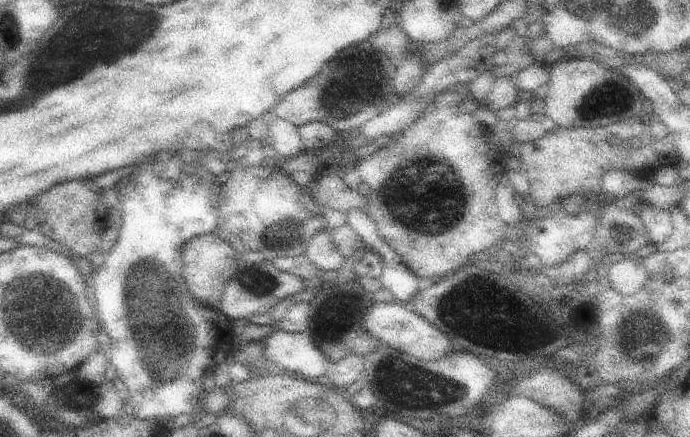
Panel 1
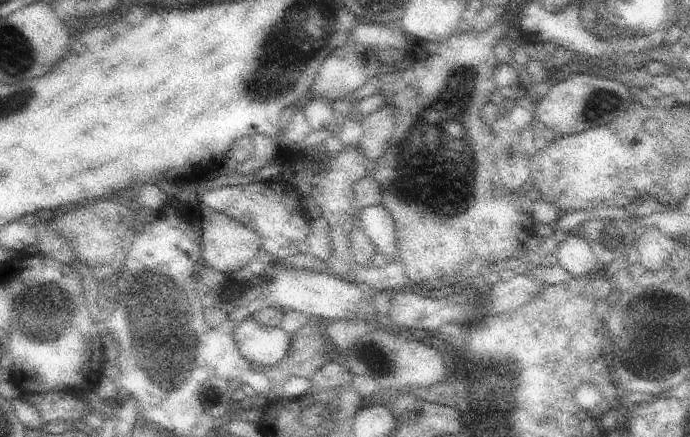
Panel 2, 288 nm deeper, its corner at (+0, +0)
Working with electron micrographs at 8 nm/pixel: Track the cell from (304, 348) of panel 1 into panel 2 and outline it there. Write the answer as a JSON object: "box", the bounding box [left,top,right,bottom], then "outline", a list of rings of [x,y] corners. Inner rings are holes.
{"box":[233,316,291,368],"outline":[[[253,316],[241,324],[235,324],[233,340],[241,356],[255,368],[275,368],[291,350],[291,336],[283,332],[281,326],[261,326],[257,320],[253,320]]]}

